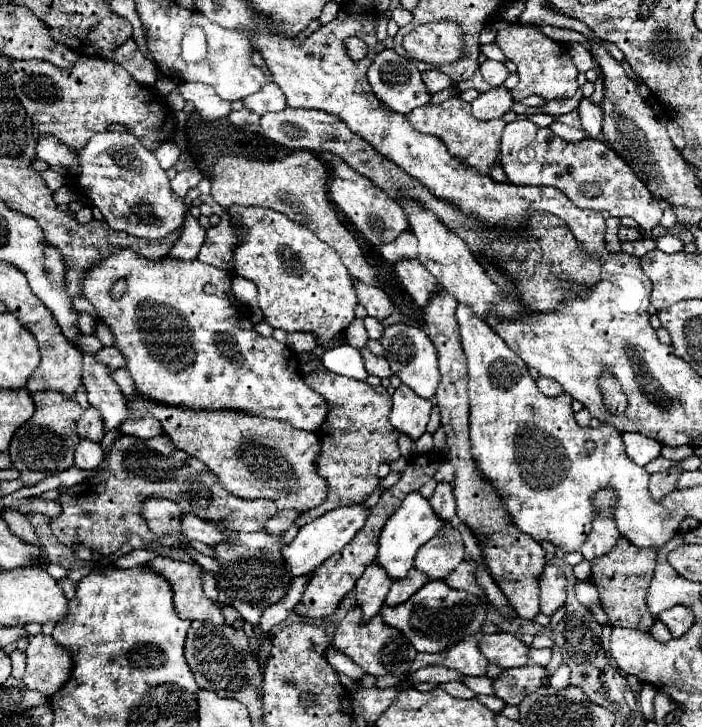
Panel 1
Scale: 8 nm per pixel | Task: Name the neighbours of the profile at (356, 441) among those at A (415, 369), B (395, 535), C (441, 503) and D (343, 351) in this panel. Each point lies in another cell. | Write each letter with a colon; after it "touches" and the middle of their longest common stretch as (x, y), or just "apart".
A: apart
B: apart
C: apart
D: touches (342, 374)

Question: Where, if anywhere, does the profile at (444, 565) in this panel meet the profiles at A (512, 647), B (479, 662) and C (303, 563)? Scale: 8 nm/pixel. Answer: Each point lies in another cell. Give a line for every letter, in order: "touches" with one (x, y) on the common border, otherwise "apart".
A: apart
B: apart
C: apart

